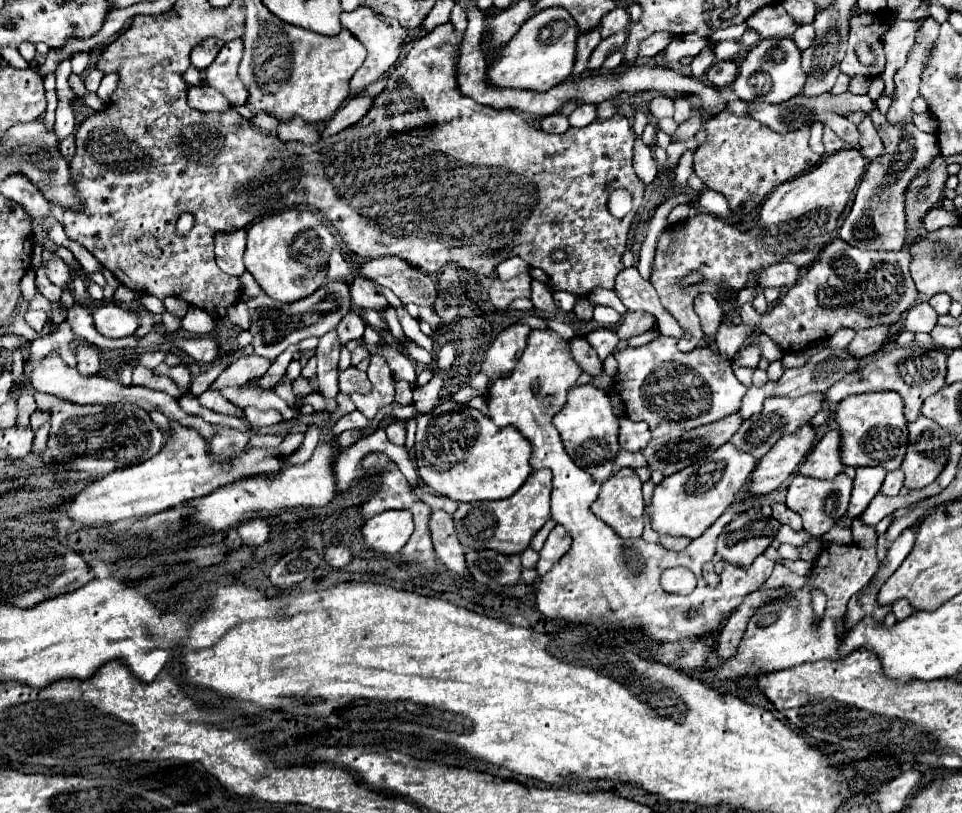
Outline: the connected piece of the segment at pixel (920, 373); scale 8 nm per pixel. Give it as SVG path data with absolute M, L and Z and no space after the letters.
M894 348L890 350L888 354L872 360L866 368L862 368L858 372L858 376L854 378L854 372L844 376L842 380L838 380L828 392L824 392L824 402L828 406L832 404L838 404L840 400L844 400L846 396L852 396L852 394L864 394L864 392L882 392L882 390L894 390L898 392L902 398L904 398L904 412L906 412L906 420L912 422L920 416L920 408L922 408L922 402L930 396L930 394L936 394L944 384L946 384L946 352L944 350L924 350L924 348Z

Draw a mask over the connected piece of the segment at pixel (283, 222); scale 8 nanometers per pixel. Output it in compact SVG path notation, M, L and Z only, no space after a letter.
M288 208L256 220L246 230L244 266L276 302L296 302L324 284L324 266L334 246L330 228L308 208Z

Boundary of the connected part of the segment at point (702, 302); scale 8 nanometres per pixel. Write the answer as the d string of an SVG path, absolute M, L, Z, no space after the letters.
M698 294L696 300L694 300L694 310L700 316L704 334L708 338L714 336L714 332L718 330L718 326L722 322L722 306L720 306L720 302L716 302L716 298L712 294Z

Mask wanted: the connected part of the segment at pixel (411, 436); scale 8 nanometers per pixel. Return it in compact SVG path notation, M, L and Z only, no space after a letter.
M416 417L406 420L405 425L406 425L406 442L404 447L406 448L406 450L409 451L414 446L415 443L417 426Z

